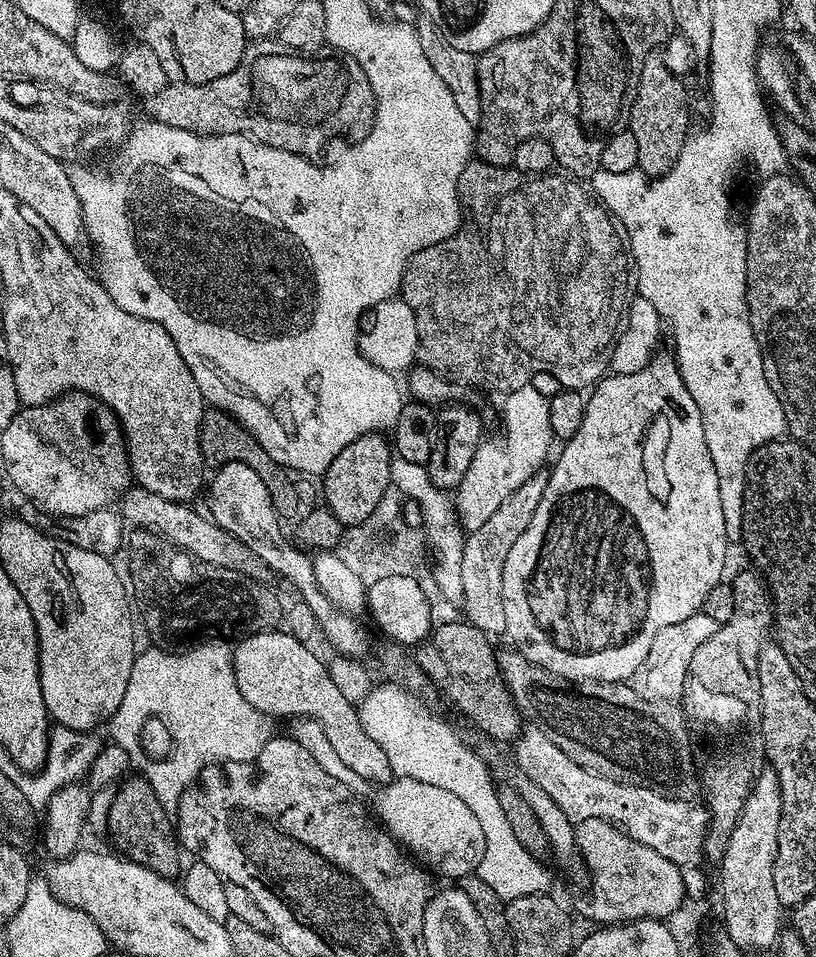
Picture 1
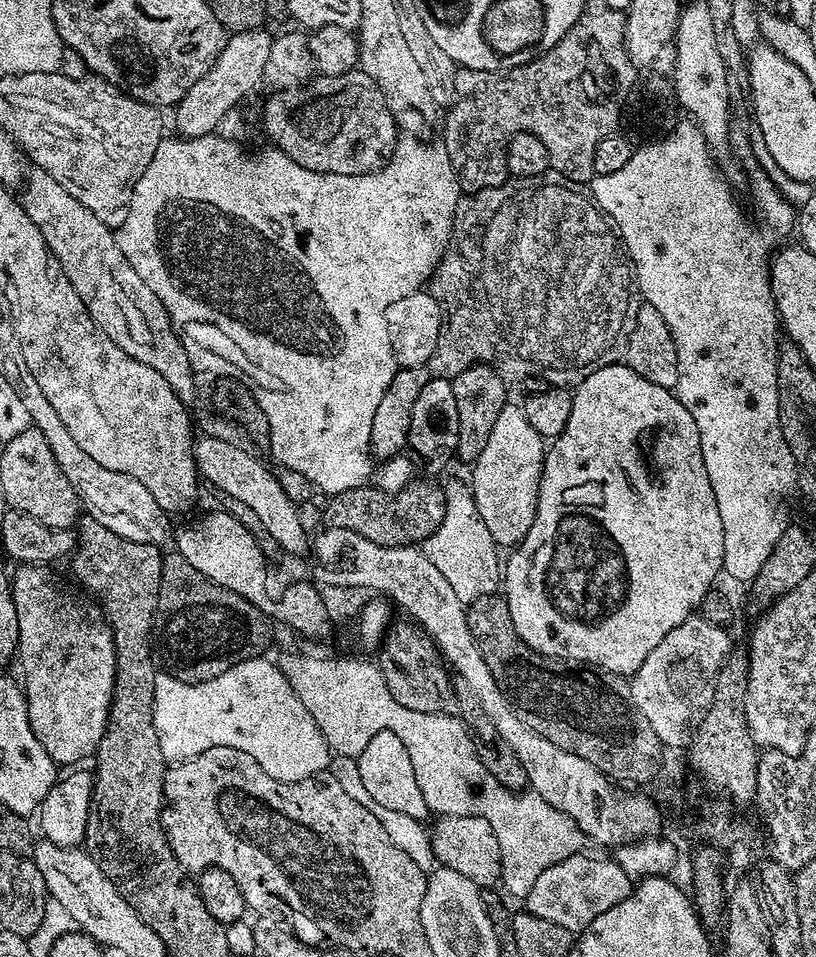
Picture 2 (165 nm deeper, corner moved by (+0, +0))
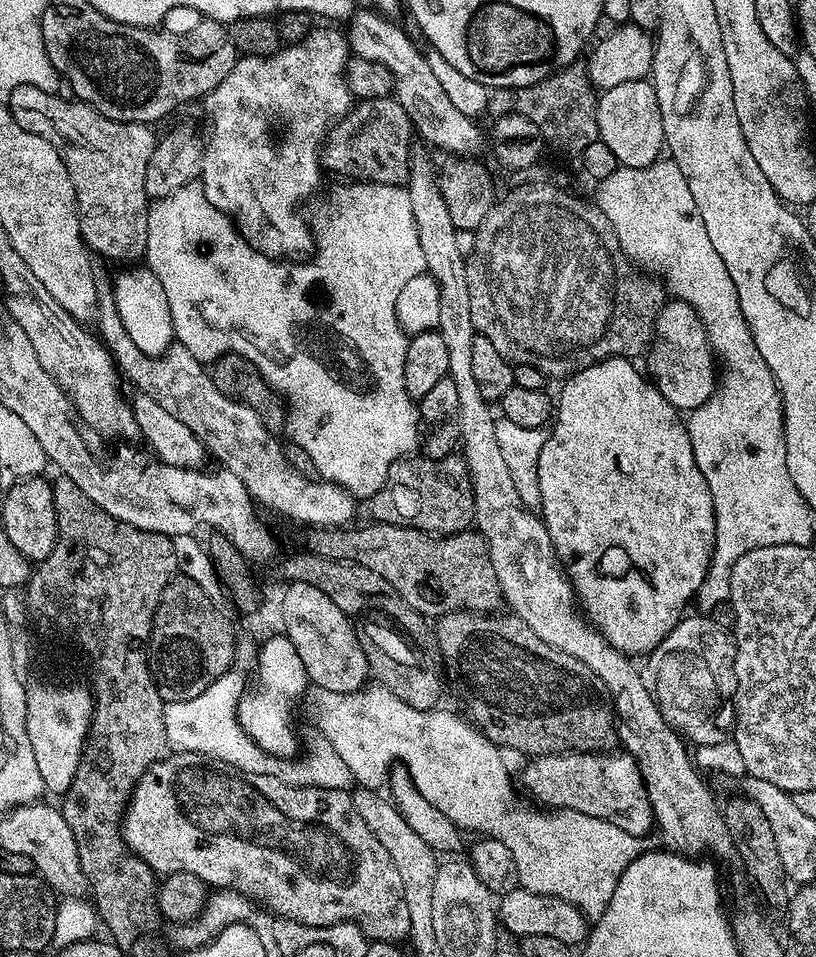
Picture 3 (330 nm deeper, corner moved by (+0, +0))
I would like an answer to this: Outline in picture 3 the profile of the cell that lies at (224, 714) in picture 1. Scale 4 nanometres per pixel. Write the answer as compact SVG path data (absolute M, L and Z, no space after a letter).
M225 676L211 691L193 700L192 704L179 704L168 708L169 749L177 752L197 752L209 756L211 760L232 760L231 766L244 772L254 774L268 773L276 776L282 782L295 784L297 788L329 788L348 792L354 781L345 760L341 759L327 738L314 734L308 740L308 749L299 758L281 758L269 756L261 750L254 741L242 730L240 720L236 717L233 704L236 702L236 692L240 692L239 676Z

